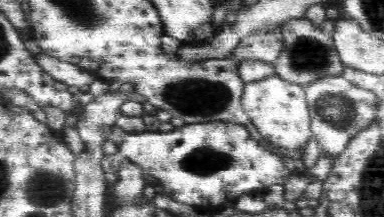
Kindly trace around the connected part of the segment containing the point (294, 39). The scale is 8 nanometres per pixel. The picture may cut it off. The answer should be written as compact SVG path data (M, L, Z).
M290 16L279 25L283 35L283 42L285 42L283 44L285 45L285 50L275 60L275 72L279 73L281 77L303 85L313 77L334 75L342 72L344 65L340 62L337 53L334 52L330 35L325 35L313 21L305 16Z

